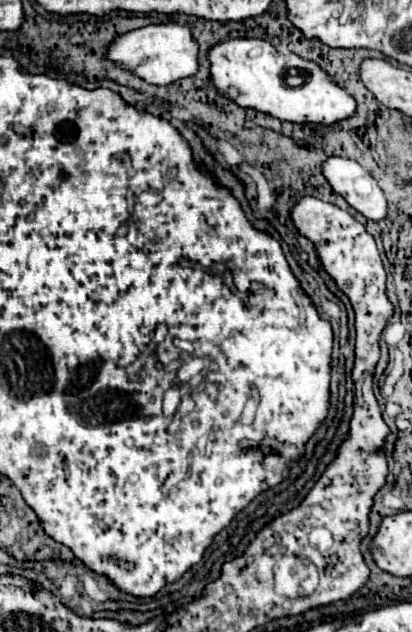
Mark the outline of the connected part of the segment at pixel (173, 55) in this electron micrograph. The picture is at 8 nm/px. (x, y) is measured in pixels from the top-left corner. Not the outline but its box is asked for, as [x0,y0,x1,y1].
[107,22,197,86]

